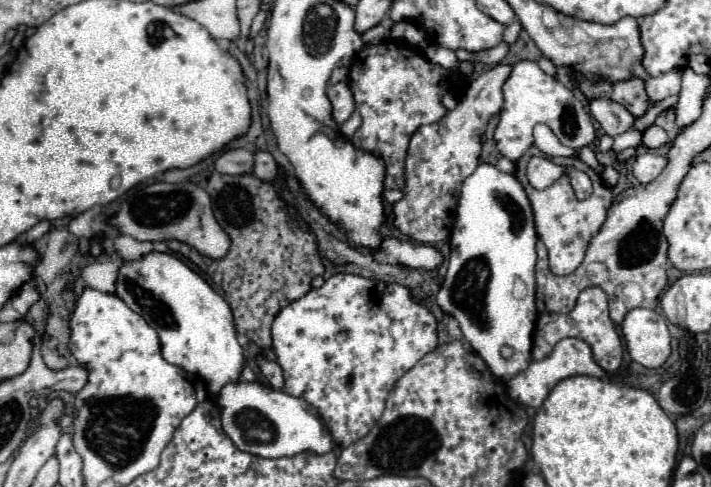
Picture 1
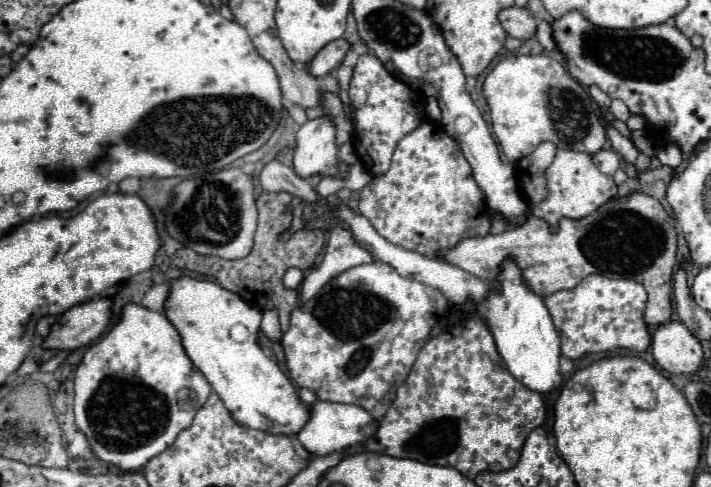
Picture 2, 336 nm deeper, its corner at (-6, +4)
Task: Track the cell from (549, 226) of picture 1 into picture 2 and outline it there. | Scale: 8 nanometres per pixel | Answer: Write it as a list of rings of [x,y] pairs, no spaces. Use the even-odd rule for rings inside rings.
[[[558,149],[552,165],[546,169],[546,183],[548,183],[548,197],[536,205],[530,205],[530,213],[538,219],[544,219],[550,225],[550,231],[558,231],[558,223],[564,217],[570,219],[582,219],[586,215],[592,215],[600,205],[604,205],[608,199],[614,199],[618,193],[618,187],[610,175],[604,175],[596,169],[592,163],[592,157],[580,151],[568,151]]]

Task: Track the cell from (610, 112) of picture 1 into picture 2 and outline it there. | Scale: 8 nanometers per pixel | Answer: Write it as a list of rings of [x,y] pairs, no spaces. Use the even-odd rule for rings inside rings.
[[[612,99],[610,111],[612,111],[612,115],[616,115],[616,119],[620,119],[620,121],[628,121],[630,115],[632,115],[632,113],[628,111],[628,107],[626,107],[620,99]]]

